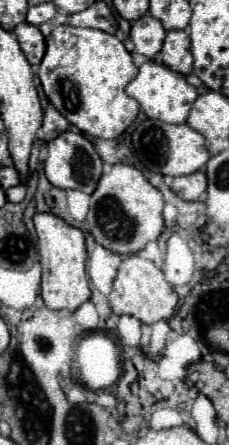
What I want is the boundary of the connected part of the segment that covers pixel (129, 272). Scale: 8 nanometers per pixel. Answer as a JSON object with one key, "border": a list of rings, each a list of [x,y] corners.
{"border":[[[131,253],[119,265],[109,303],[115,315],[131,315],[137,317],[141,323],[157,323],[161,319],[169,319],[175,313],[177,293],[165,281],[163,271],[153,261],[143,259],[137,253]]]}

